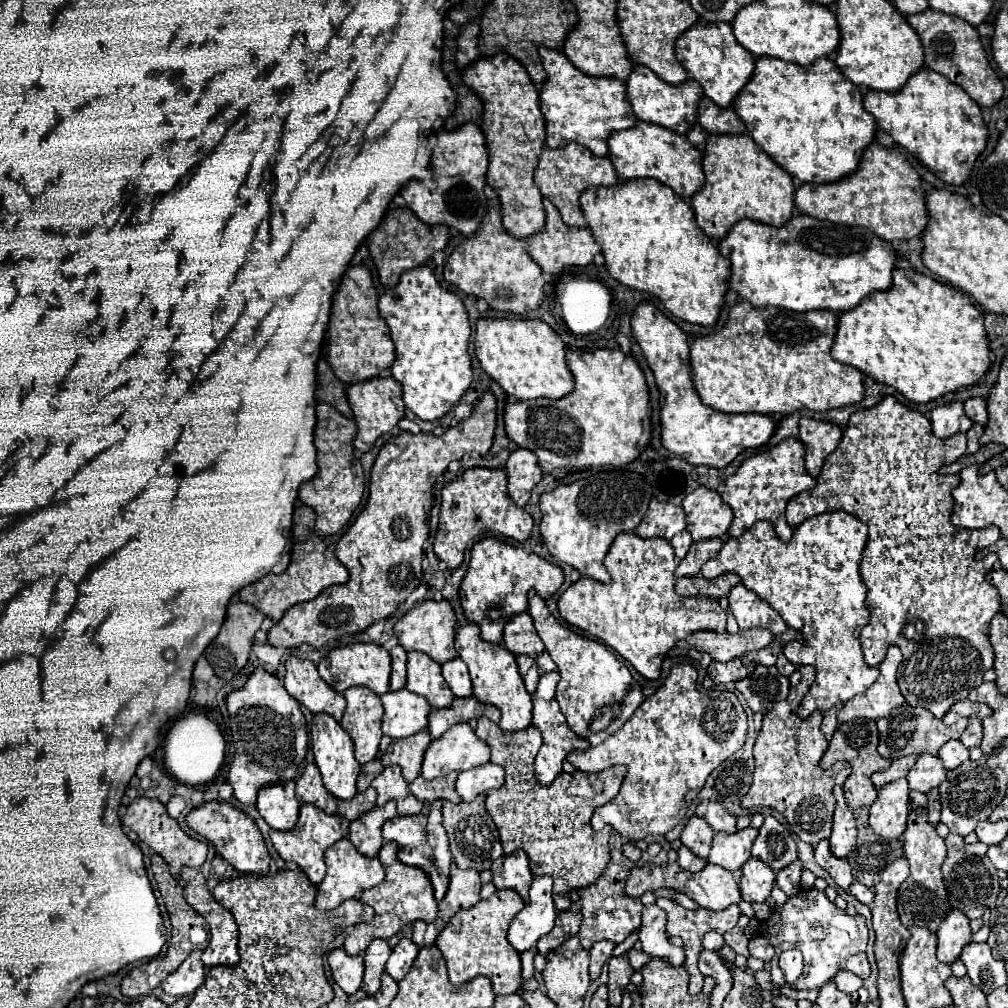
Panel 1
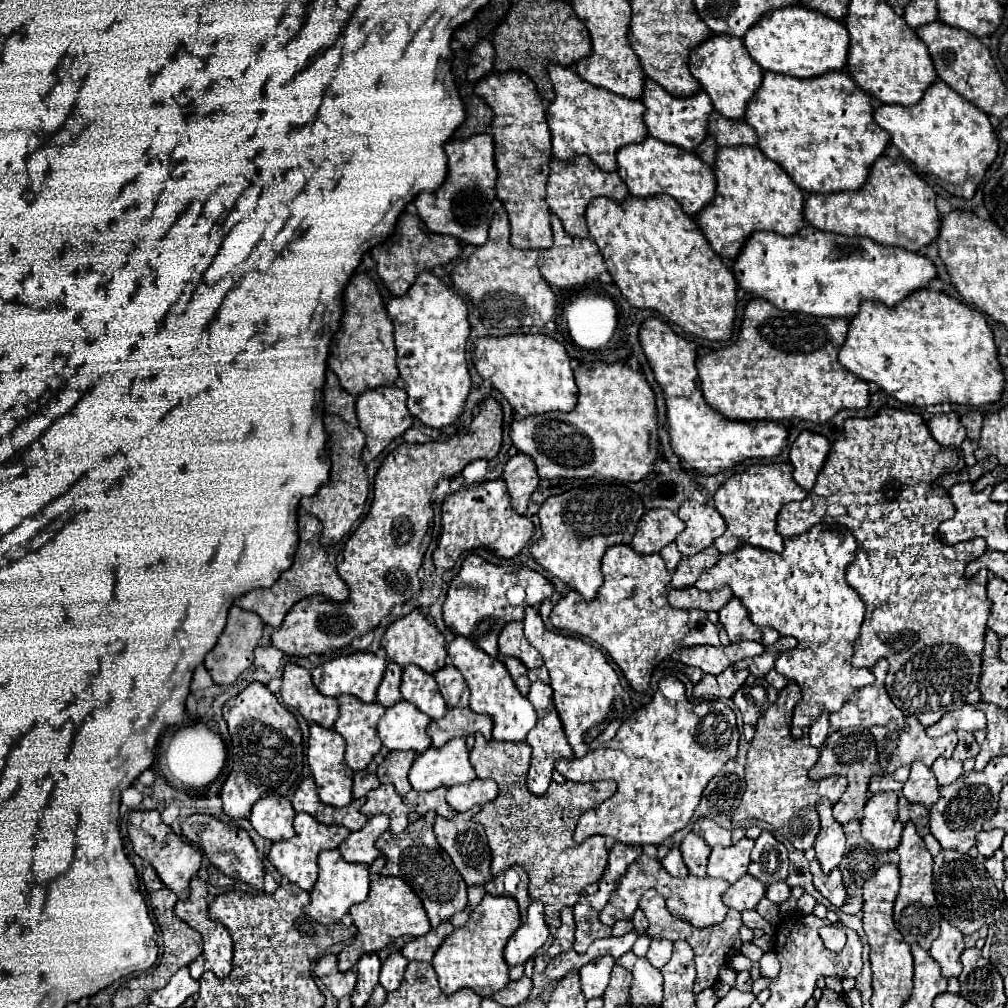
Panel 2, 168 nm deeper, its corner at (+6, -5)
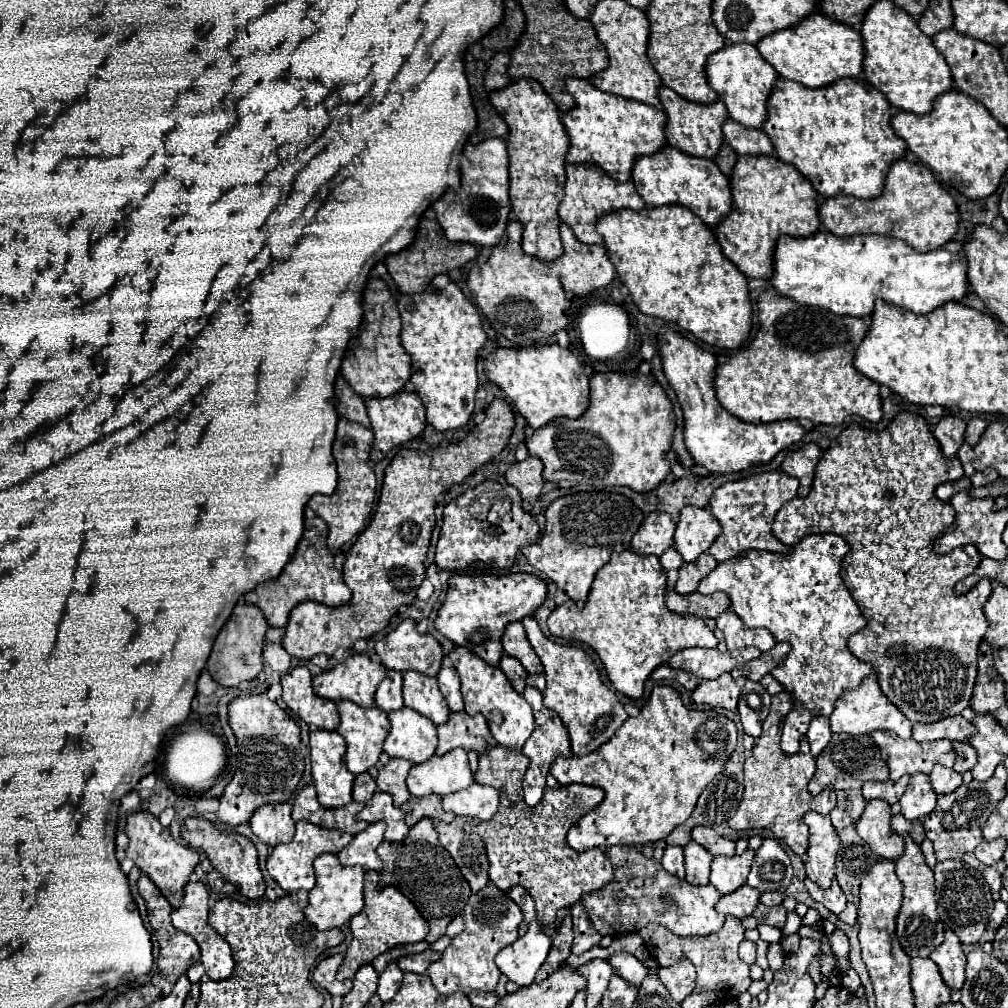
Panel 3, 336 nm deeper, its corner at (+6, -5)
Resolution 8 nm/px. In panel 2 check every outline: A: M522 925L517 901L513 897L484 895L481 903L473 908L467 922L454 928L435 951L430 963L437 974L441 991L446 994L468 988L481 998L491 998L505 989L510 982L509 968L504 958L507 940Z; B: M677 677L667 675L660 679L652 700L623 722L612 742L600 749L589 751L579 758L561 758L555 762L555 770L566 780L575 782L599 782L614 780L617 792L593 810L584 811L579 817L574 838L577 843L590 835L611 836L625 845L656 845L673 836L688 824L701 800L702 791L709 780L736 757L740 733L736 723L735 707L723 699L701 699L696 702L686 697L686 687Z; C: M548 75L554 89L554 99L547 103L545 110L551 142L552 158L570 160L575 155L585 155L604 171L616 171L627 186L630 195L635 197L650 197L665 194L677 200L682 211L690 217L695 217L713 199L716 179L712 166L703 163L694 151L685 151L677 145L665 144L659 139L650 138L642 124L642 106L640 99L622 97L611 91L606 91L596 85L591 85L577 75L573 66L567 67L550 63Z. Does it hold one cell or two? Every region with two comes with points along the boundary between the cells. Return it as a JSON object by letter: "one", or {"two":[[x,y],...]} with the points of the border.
{"A":"one","B":"one","C":{"two":[[647,135],[641,142],[625,144],[615,153],[616,170]]}}

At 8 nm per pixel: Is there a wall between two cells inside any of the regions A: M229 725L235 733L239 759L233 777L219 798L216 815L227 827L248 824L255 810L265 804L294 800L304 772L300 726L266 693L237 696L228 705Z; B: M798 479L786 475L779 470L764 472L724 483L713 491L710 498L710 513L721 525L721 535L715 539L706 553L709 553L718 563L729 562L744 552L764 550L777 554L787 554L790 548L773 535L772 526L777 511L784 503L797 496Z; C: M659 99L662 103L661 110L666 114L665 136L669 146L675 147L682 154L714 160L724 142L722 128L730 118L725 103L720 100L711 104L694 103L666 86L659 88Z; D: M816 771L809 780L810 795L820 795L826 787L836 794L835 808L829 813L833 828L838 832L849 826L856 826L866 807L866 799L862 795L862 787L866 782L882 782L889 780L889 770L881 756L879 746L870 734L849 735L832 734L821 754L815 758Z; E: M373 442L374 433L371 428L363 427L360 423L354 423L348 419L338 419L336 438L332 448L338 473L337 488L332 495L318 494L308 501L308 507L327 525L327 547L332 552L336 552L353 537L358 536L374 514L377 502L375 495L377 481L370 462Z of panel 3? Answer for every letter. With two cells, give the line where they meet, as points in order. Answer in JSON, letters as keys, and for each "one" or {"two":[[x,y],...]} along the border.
{"A":"one","B":"one","C":"one","D":"one","E":"one"}

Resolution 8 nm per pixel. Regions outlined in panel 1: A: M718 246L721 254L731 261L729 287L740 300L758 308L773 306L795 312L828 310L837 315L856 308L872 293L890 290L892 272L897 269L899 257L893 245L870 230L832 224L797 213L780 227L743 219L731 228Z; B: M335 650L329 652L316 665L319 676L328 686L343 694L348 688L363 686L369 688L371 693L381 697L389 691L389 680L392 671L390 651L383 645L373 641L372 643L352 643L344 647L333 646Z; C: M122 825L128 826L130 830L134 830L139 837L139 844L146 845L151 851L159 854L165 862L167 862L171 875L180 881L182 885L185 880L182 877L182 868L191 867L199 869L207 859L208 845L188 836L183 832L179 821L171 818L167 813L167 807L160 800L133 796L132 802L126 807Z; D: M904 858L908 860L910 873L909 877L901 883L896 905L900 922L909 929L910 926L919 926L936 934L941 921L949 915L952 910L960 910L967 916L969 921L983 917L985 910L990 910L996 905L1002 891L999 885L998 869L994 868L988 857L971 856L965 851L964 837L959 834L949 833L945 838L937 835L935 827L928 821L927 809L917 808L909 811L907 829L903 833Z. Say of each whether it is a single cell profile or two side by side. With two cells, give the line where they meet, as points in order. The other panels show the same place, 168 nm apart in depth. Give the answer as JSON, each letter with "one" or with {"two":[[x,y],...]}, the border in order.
{"A":"one","B":"one","C":"one","D":{"two":[[944,838],[946,855],[941,865],[942,881],[946,890],[946,898],[952,909]]}}

